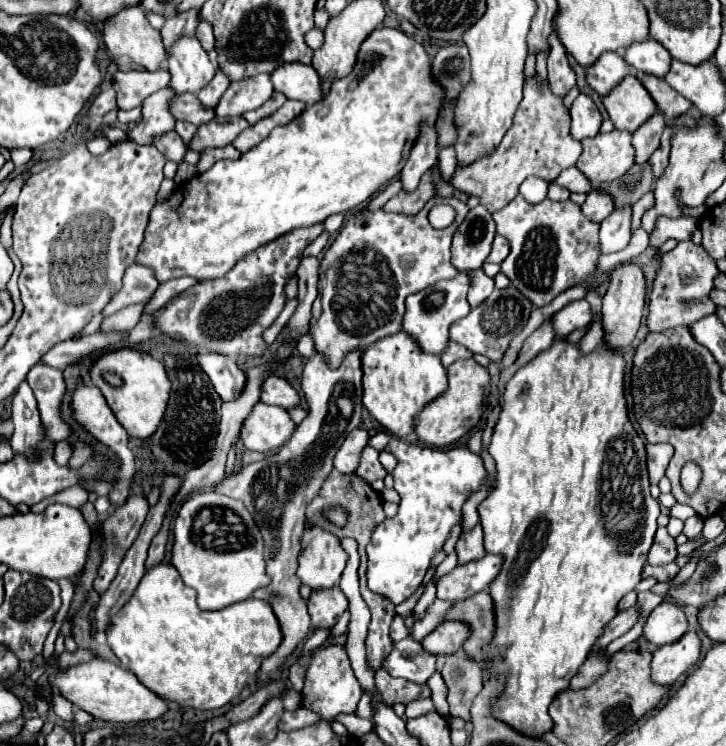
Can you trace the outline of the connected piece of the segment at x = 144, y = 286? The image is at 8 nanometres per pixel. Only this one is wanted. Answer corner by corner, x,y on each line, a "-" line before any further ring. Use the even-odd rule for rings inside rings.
131,264
123,276
123,288
117,294
113,294
111,302
103,310
103,316
115,314
117,310
131,306
131,304
147,302
151,294
157,290
157,286
159,282
153,278
153,270
141,264

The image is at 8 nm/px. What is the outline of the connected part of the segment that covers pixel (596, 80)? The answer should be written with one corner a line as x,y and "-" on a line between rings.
603,54
593,66
587,68
587,80
589,86
599,92
601,96
607,96
625,76
635,74
633,66
629,66
625,62
625,58
621,58
619,54

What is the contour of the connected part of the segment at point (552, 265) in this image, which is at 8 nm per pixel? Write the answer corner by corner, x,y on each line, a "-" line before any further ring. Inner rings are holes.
517,194
493,214
493,220
497,234
505,236
511,244
511,252
503,260
501,270
535,306
549,304
557,294
585,280
595,270
599,258
599,224
587,220
571,200
553,202
545,198
539,204
529,204

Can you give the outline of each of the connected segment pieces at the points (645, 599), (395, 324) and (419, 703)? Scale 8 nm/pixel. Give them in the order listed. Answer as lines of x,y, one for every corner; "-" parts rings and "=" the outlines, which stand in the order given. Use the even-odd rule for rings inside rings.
639,592
637,596
639,596
637,598
637,606
640,608
639,619
648,616
653,608
657,606
657,602
661,602
661,596
655,596
651,592
=
441,196
431,198
423,206
423,210
413,214
413,216
389,214
381,208
369,210
367,206
353,212
353,216
345,222
343,230
335,238
335,242
325,250
325,256
323,256
321,268
319,268
321,270
321,274
319,274
319,296
313,304
311,336
315,340
317,352
323,352
329,358
329,366
337,368
347,352
353,352
357,348
363,350
365,346
399,332
401,320
405,314
405,298
409,294
419,292
425,286
433,286
433,282
449,280
449,278
459,274
451,264
449,248
451,248
451,238
453,238
457,226
465,220
467,212
469,212
467,204
459,202
457,198
441,198
-
435,204
449,204
457,212
455,222
445,230
435,230
427,220
427,212
=
427,698
427,700
415,700
415,702
409,702
407,704
407,718
415,718
415,716
421,716
421,714
429,714
429,712
435,712
435,706
433,702

